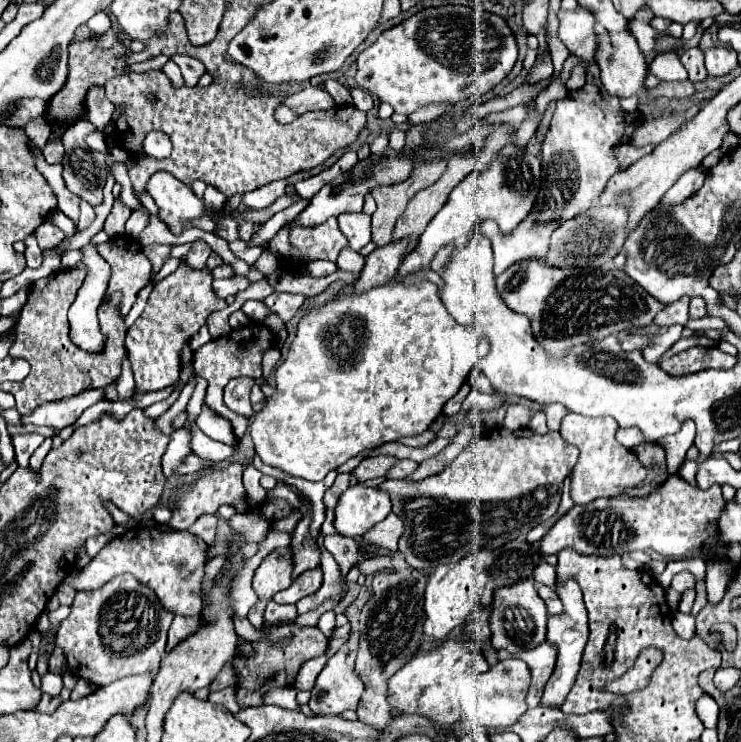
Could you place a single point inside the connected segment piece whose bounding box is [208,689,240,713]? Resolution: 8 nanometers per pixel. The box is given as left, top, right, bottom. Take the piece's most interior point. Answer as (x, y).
(225, 698)

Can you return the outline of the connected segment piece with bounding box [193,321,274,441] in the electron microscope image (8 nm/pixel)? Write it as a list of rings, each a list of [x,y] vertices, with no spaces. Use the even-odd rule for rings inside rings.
[[[250,321],[246,327],[234,329],[234,331],[230,331],[228,335],[220,337],[220,339],[212,339],[210,343],[202,345],[194,352],[194,372],[197,376],[204,377],[208,381],[205,403],[214,413],[218,413],[220,417],[224,417],[232,423],[232,431],[234,431],[236,441],[240,441],[244,437],[246,427],[248,427],[248,419],[242,419],[240,415],[234,415],[234,411],[230,411],[224,405],[222,389],[228,383],[228,379],[234,379],[234,377],[260,379],[262,377],[262,353],[266,349],[270,349],[272,345],[274,345],[274,333],[270,333],[270,329],[266,325],[258,325],[256,321]],[[210,349],[216,349],[216,355]]]

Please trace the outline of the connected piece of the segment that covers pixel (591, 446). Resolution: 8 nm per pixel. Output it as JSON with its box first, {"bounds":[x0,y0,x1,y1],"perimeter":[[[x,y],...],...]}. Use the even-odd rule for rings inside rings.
{"bounds":[562,413,646,505],"perimeter":[[[568,413],[562,421],[562,437],[580,449],[580,459],[572,469],[572,499],[576,505],[586,505],[598,497],[614,497],[622,495],[622,489],[628,485],[636,485],[646,477],[646,469],[638,463],[638,457],[622,447],[614,433],[618,423],[610,417],[582,417],[576,413]]]}

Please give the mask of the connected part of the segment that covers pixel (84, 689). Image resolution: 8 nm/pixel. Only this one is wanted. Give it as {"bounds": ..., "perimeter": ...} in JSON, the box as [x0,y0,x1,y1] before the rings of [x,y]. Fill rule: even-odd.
{"bounds":[70,677,96,699],"perimeter":[[[76,677],[76,685],[74,685],[74,689],[72,689],[70,699],[82,699],[82,697],[86,697],[92,689],[96,689],[94,683],[90,683],[90,681],[84,679],[84,677]]]}

